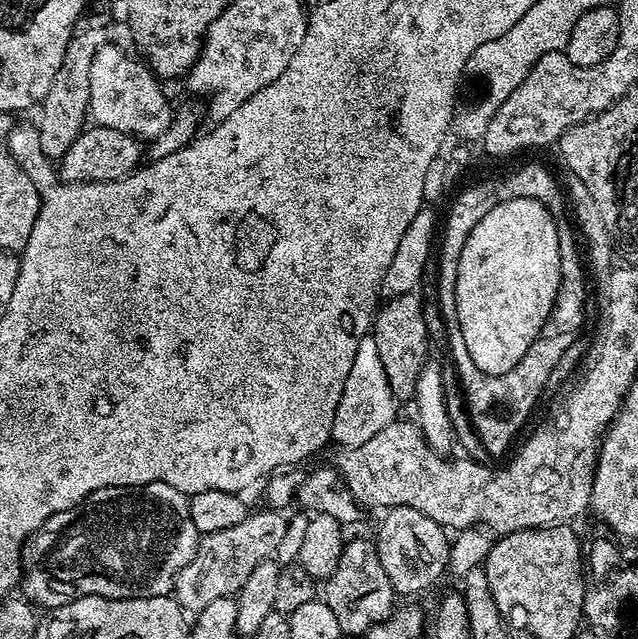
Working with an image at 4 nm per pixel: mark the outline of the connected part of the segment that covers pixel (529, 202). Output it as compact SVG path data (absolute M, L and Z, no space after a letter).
M509 198L502 205L494 205L474 229L470 229L470 237L466 237L466 245L462 245L462 253L458 257L458 281L456 282L456 300L458 301L458 321L462 324L462 341L466 341L466 353L470 353L474 365L482 369L482 373L501 375L510 373L522 357L526 357L526 349L536 339L539 339L545 330L548 318L552 315L552 306L556 300L556 294L560 288L560 239L556 230L556 220L537 199L513 199Z

